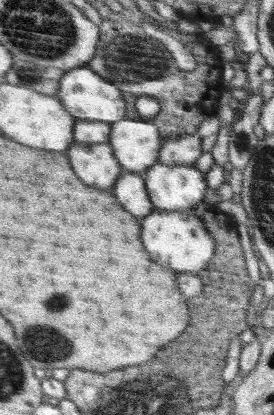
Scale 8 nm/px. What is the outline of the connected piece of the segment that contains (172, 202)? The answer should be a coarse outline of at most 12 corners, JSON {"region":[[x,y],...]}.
{"region":[[195,163],[142,173],[154,209],[189,209],[207,193]]}

